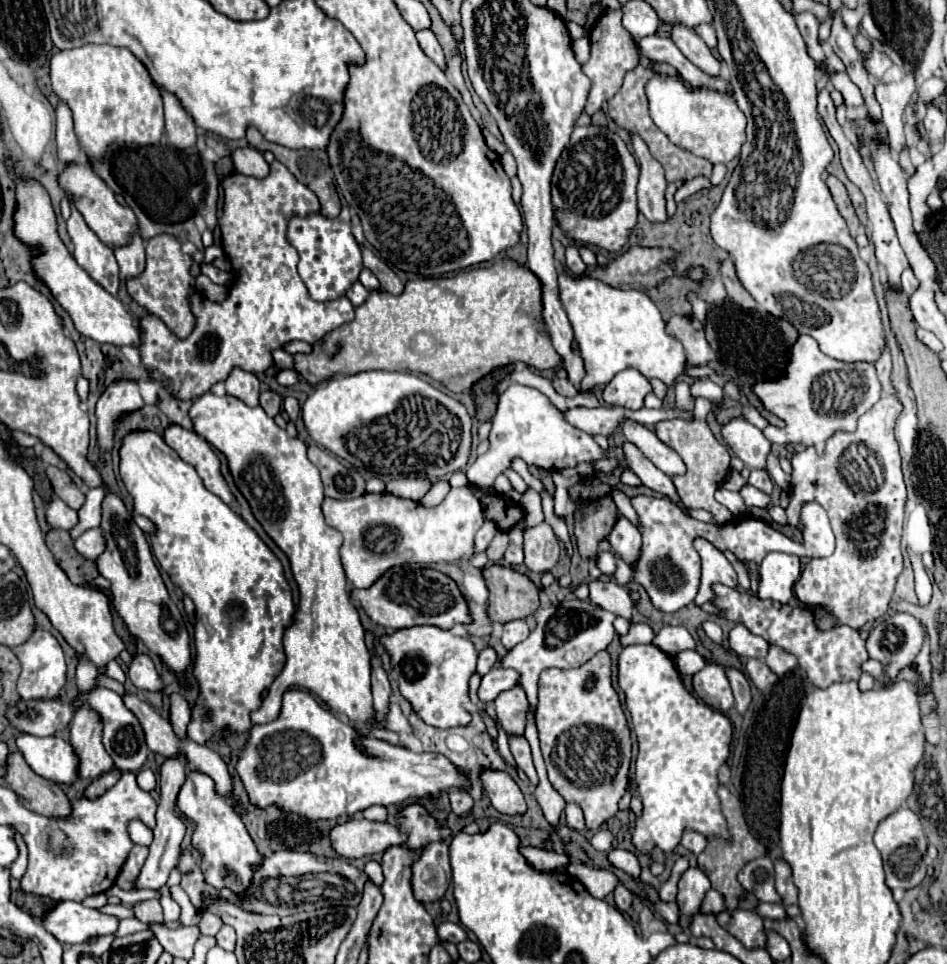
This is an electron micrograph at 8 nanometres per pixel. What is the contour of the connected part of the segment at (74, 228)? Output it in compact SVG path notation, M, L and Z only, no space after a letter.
M68 195L68 201L70 201L72 215L66 221L66 225L68 225L68 235L74 243L72 255L74 255L76 263L96 283L100 283L108 293L116 295L120 277L118 277L118 263L116 263L114 251L108 245L100 243L100 239L96 239L96 233L84 223L84 217L80 215L80 211L76 211L70 195Z

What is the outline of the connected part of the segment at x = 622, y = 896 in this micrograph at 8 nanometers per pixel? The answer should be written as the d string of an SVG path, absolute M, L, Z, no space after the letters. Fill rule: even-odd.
M618 885L618 887L614 889L614 901L616 901L616 907L618 907L620 911L626 911L626 909L632 905L632 893L630 893L626 887Z

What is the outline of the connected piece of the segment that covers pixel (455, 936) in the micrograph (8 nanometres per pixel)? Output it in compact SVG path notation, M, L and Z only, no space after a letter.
M448 921L438 927L438 937L440 937L440 941L450 941L450 943L462 943L468 939L464 927L460 927L456 923L448 923Z

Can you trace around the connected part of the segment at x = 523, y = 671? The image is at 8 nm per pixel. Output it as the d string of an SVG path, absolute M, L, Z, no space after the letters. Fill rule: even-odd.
M580 599L562 601L562 603L552 605L548 609L538 609L536 611L536 629L530 633L530 637L526 641L518 643L502 659L502 667L512 667L522 675L524 693L528 697L528 703L530 703L532 711L536 711L536 703L538 703L538 697L534 697L534 693L538 689L540 673L548 667L564 667L564 669L580 667L590 657L594 657L598 651L604 651L616 635L614 619L616 619L614 613L604 611L602 607L596 607L594 603L580 601ZM550 631L562 639L560 645L550 647Z

